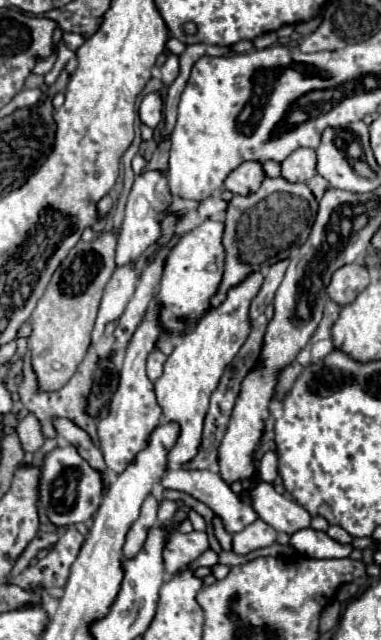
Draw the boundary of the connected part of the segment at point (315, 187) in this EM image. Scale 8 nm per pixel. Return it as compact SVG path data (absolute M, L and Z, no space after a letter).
M317 174L309 181L308 187L316 200L320 201L328 187L328 182L321 175Z

